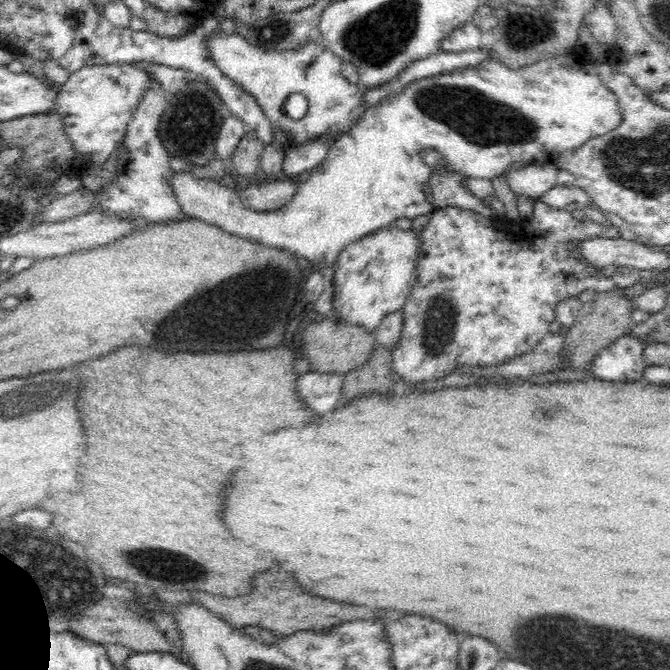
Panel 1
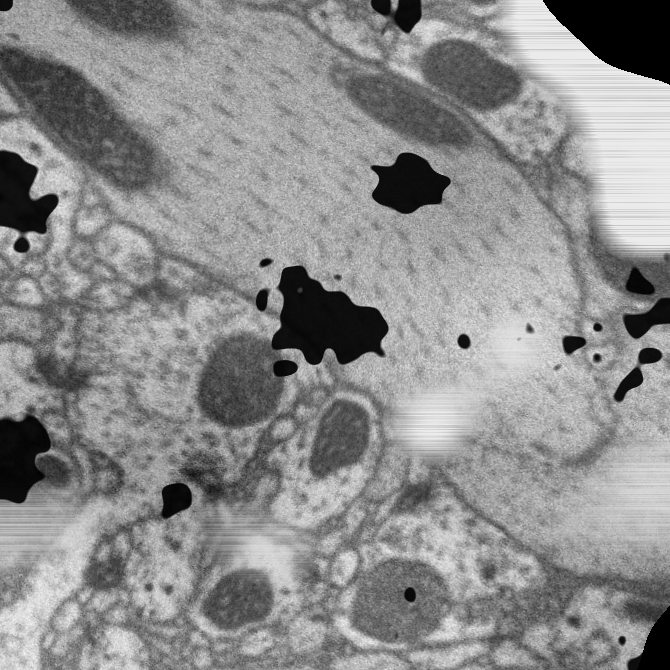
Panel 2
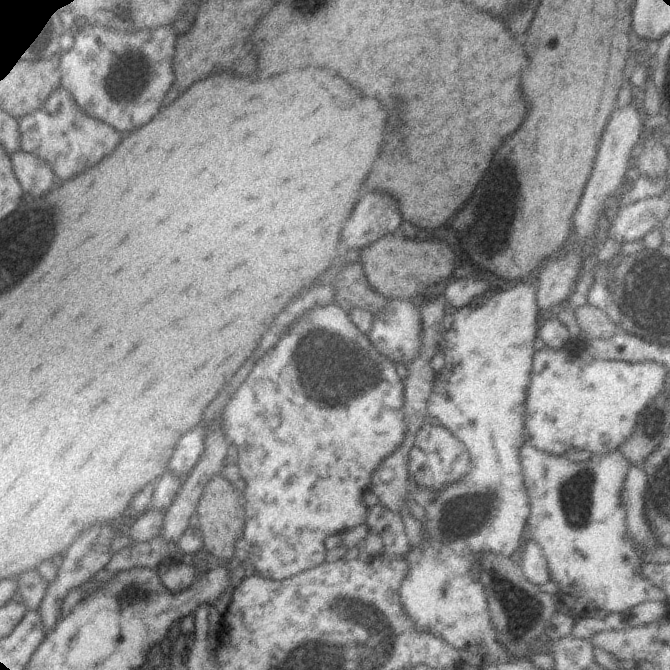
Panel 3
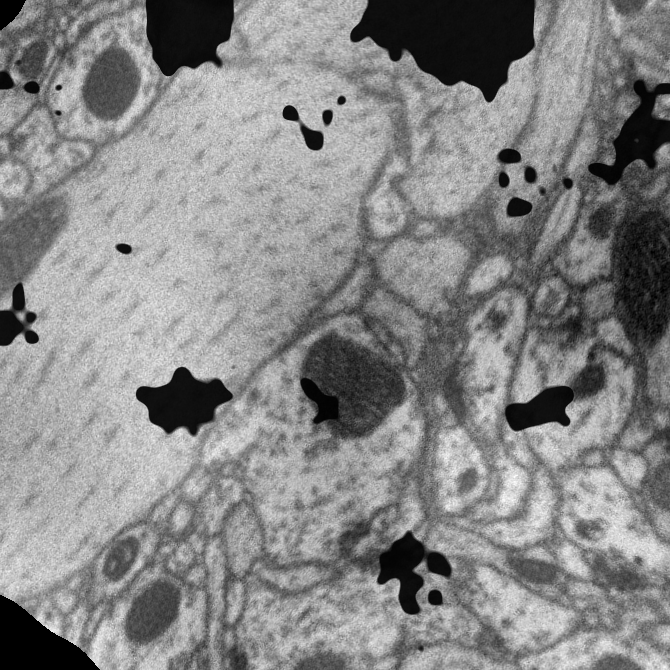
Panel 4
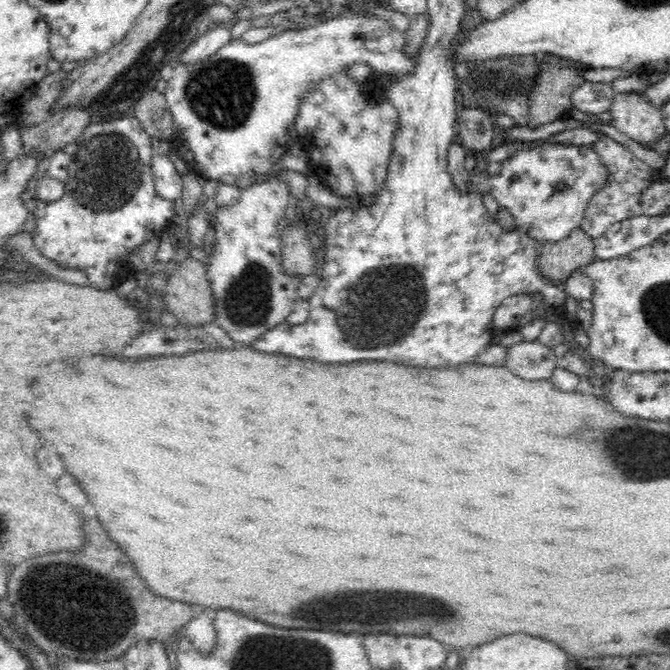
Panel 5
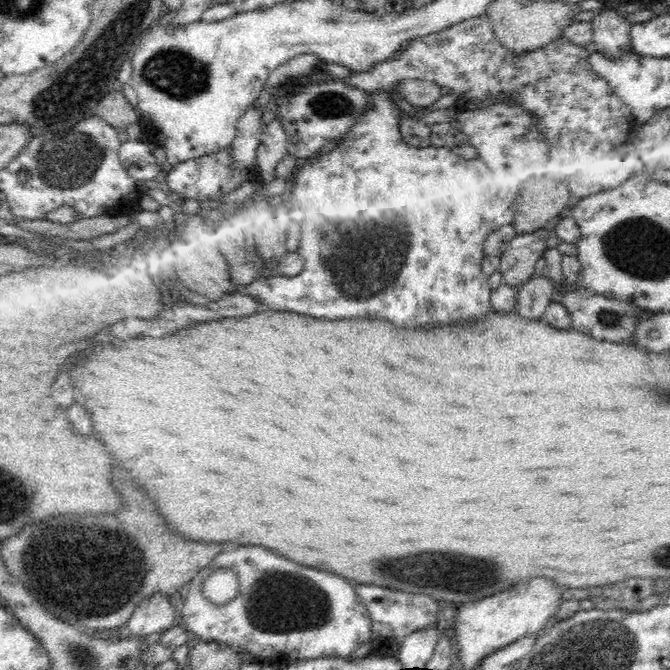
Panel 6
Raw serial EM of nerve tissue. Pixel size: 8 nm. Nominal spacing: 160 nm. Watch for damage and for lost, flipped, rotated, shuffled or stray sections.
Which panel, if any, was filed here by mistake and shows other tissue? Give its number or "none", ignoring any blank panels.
none

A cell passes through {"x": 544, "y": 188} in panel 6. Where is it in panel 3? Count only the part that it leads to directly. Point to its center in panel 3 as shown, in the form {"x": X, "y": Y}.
{"x": 221, "y": 516}

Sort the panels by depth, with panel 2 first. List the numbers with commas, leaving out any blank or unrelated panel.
2, 5, 6, 4, 3, 1

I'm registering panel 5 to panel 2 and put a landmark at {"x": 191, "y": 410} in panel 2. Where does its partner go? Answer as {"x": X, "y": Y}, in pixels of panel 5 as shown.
{"x": 414, "y": 261}

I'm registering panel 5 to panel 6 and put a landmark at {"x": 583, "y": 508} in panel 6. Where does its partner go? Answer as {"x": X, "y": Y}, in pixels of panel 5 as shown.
{"x": 570, "y": 581}

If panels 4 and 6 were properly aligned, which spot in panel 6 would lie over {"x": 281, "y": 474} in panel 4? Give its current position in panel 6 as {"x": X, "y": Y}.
{"x": 465, "y": 235}

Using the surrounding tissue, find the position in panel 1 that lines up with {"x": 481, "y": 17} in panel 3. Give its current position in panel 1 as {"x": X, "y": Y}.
{"x": 50, "y": 421}

